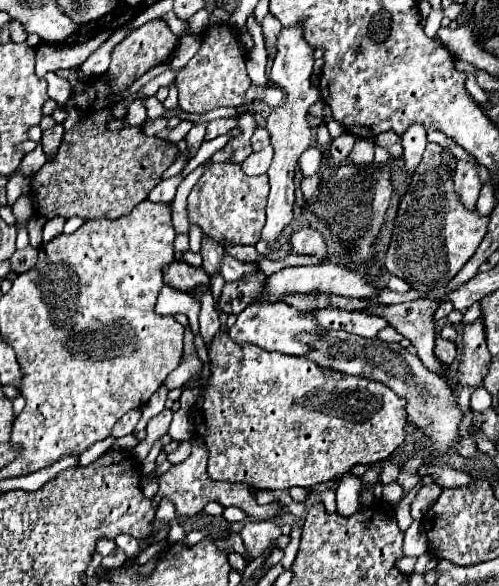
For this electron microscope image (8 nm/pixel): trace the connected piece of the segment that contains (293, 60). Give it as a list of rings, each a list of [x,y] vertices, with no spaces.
[[[289,27],[281,29],[279,33],[279,51],[273,61],[273,67],[269,71],[269,79],[273,85],[281,87],[285,91],[285,101],[281,107],[273,109],[267,117],[265,129],[271,135],[271,147],[275,151],[271,167],[267,171],[269,175],[269,199],[267,199],[267,223],[261,231],[261,239],[267,243],[271,251],[277,249],[279,233],[291,223],[293,219],[293,205],[295,205],[295,167],[297,157],[311,145],[313,131],[307,123],[307,111],[313,103],[319,101],[319,91],[311,89],[311,77],[313,73],[313,49],[307,45],[307,41],[301,35],[301,27]]]

